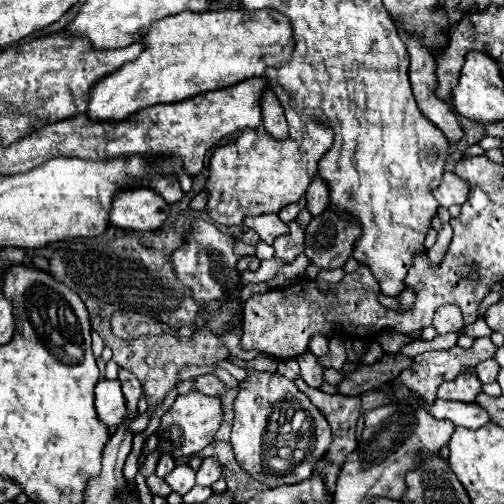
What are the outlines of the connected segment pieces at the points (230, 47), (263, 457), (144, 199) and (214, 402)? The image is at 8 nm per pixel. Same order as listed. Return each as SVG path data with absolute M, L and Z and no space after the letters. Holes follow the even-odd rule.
M242 9L204 11L204 13L184 11L172 17L152 21L150 29L140 39L140 43L144 45L144 51L140 53L136 61L130 61L122 65L120 69L116 69L114 73L108 73L106 77L98 79L94 87L90 89L86 115L92 121L124 121L132 117L134 113L138 113L140 109L146 109L158 103L176 103L176 101L184 101L206 91L240 83L250 77L262 77L266 67L286 63L294 49L288 17L272 9L264 9L256 13L248 13Z
M246 369L246 373L248 377L240 381L236 387L234 425L232 425L232 435L230 435L238 463L266 487L294 485L304 479L310 479L314 465L324 457L324 453L332 445L332 431L326 417L310 401L310 397L298 389L294 379L288 379L276 371Z
M126 189L120 191L108 215L108 223L120 229L134 229L134 231L148 231L160 227L170 213L168 203L154 195L154 191L144 189Z
M190 391L190 393L188 393L188 395L178 395L178 397L176 397L176 401L174 401L174 405L172 405L172 407L170 407L170 409L168 409L168 411L166 411L166 413L164 413L164 417L162 417L162 427L160 427L160 429L158 429L158 433L160 433L160 447L158 447L158 451L160 451L160 453L168 453L168 455L172 455L172 457L174 457L174 459L180 459L180 457L192 457L192 455L194 455L194 453L198 453L198 451L202 451L202 449L204 449L204 447L206 447L206 445L208 445L208 443L210 443L210 441L212 441L212 431L214 431L214 433L216 433L216 431L218 431L218 427L220 427L220 421L222 421L222 403L220 403L220 399L218 399L218 397L208 397L208 395L200 395L200 393L198 393L198 391ZM170 427L178 427L178 437L176 437L176 439L180 439L180 441L176 441L176 439L174 439L174 435L172 435L172 433L170 433Z

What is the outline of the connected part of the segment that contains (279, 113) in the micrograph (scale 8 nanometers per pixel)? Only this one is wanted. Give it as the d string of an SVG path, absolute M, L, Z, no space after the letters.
M268 87L264 91L264 97L262 97L262 127L266 131L270 131L272 137L286 137L288 135L288 125L286 125L286 119L284 119L284 109L280 105L280 101L276 99L274 91Z

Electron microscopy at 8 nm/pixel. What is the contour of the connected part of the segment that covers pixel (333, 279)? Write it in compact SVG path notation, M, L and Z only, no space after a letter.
M342 268L333 270L321 270L316 281L318 281L319 289L324 293L327 291L331 284L338 283L343 279L345 272Z

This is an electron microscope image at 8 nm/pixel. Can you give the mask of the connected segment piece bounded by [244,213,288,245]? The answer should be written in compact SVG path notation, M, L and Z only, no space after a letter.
M264 213L264 215L248 215L244 217L244 225L254 229L260 239L268 245L272 245L272 241L284 233L288 233L288 227L278 219L276 213Z

